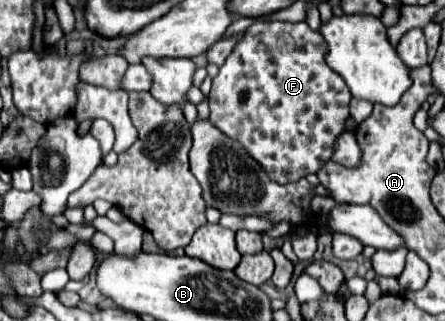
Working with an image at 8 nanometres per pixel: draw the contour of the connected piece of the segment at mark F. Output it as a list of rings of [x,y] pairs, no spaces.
[[[253,22],[219,74],[209,94],[209,122],[239,142],[277,184],[317,174],[331,162],[337,138],[345,132],[351,92],[323,60],[323,36],[305,22]]]

